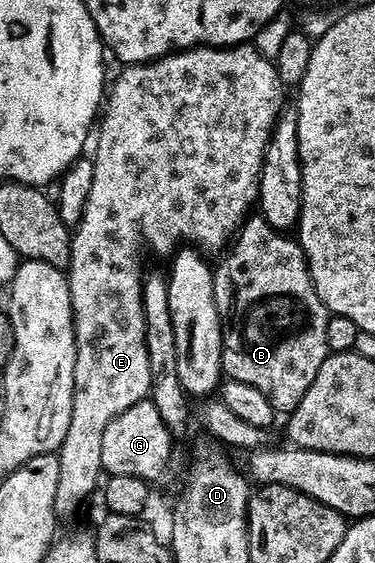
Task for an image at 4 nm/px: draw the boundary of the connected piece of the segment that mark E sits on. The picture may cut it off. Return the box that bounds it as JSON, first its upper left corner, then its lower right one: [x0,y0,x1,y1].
[54,45,286,517]

